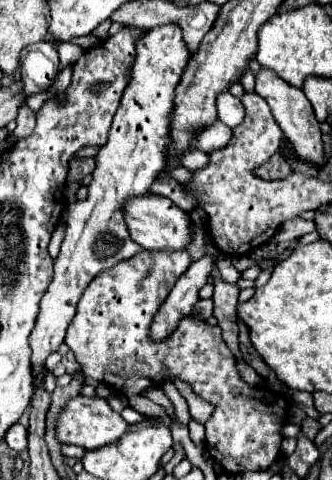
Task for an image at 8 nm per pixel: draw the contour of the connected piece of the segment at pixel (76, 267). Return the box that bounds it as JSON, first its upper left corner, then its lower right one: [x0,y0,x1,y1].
[30,23,190,377]

